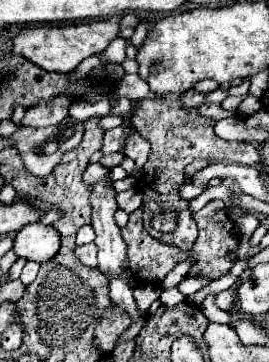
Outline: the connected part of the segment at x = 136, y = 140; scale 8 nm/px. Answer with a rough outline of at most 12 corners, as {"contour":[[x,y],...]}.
{"contour":[[141,135],[129,137],[127,157],[141,173],[151,145]]}

